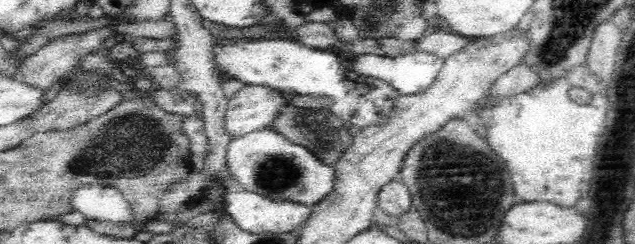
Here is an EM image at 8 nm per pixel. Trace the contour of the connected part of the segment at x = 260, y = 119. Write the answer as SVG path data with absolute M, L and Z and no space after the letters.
M245 85L228 100L225 126L231 136L269 128L279 117L281 107L288 105L288 95L262 85Z

